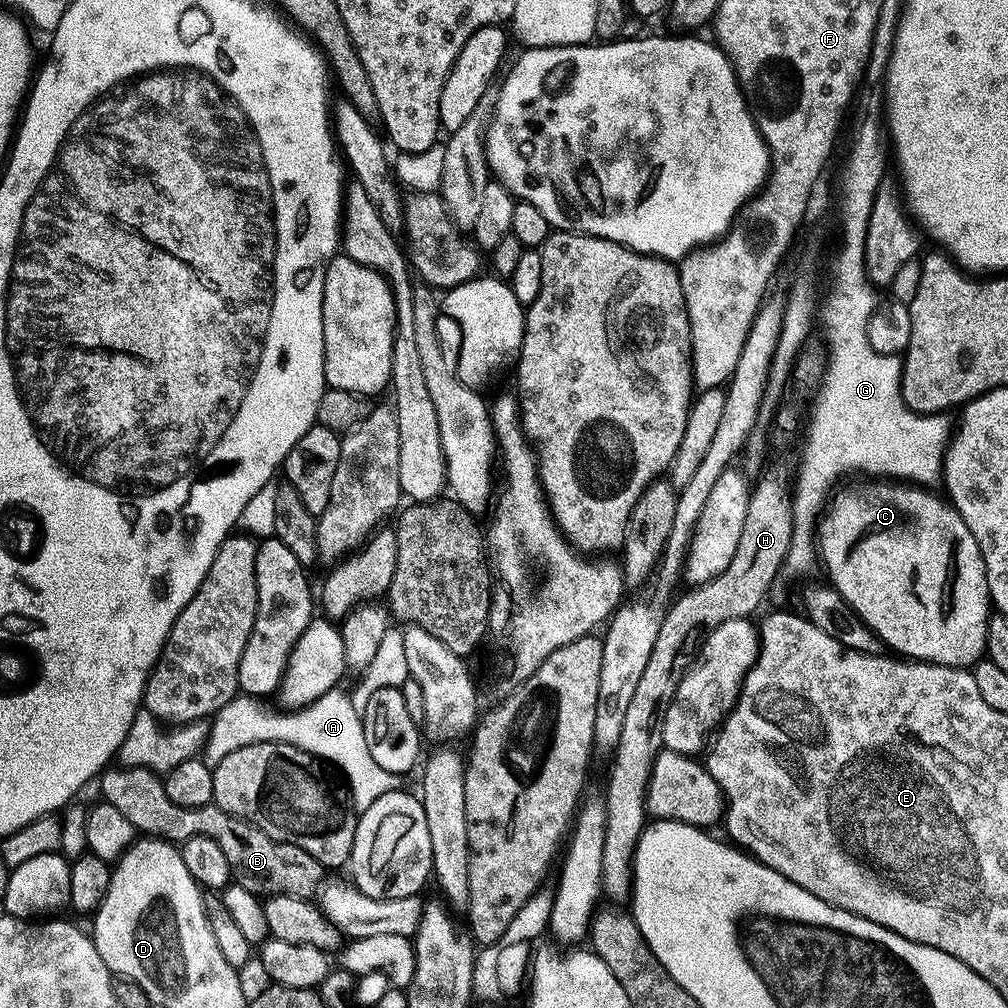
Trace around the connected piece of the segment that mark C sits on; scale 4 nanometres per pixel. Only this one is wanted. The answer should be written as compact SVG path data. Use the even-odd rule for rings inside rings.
M856 478L853 484L845 483L831 497L830 507L818 525L818 556L822 568L828 571L831 583L845 603L856 611L856 615L864 621L870 631L880 639L885 649L893 648L895 655L907 658L912 662L940 664L944 668L971 669L985 659L988 651L988 619L994 615L992 595L988 589L988 571L982 550L978 546L978 538L970 534L970 526L966 526L959 512L947 499L935 496L935 491L924 486L909 486L904 482L893 482L887 478Z

